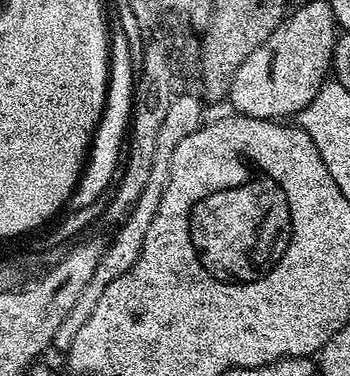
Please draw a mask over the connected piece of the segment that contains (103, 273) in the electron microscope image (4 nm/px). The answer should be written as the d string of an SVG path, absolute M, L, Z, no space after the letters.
M176 94L173 101L170 102L170 108L158 133L158 146L155 147L154 151L154 164L151 167L150 178L147 179L145 189L142 190L142 194L139 195L133 208L129 210L125 220L112 232L112 240L110 236L110 239L105 243L104 253L98 262L98 268L94 270L94 276L90 278L90 282L86 282L86 290L82 290L78 302L74 302L74 310L70 310L70 314L66 314L62 326L58 326L58 334L54 334L52 348L55 351L60 351L60 354L67 353L68 347L74 342L74 334L78 334L78 330L82 330L82 326L86 322L86 318L90 318L94 306L98 306L98 298L102 298L106 286L110 286L110 282L114 282L114 278L122 278L122 274L126 274L126 270L130 270L130 266L138 260L138 254L142 250L142 242L146 240L146 230L150 230L150 222L154 222L154 214L158 214L162 194L168 185L170 162L174 150L178 150L178 142L182 142L182 138L190 138L190 134L194 134L194 130L198 130L200 125L205 123L206 115L204 116L203 108L205 105L202 103L201 97L196 96Z

